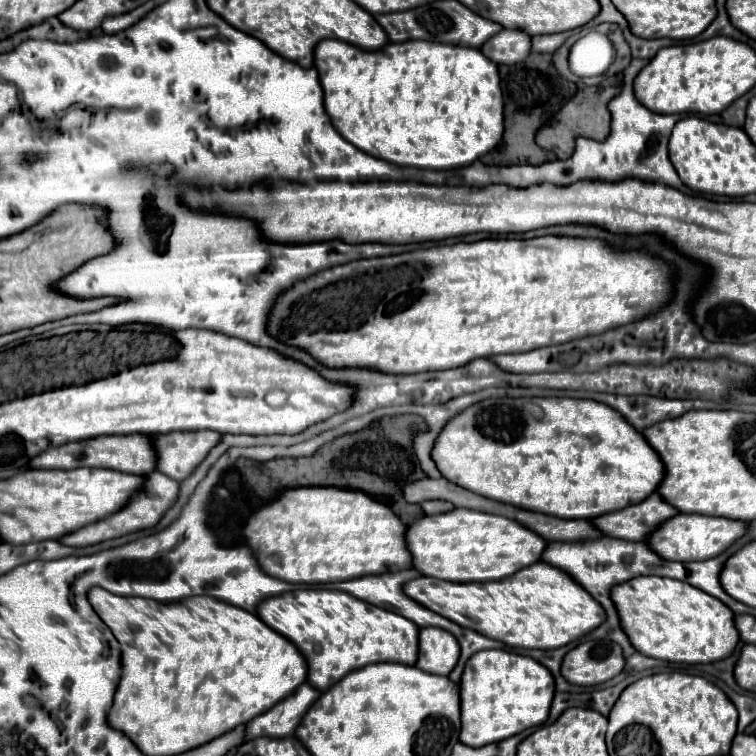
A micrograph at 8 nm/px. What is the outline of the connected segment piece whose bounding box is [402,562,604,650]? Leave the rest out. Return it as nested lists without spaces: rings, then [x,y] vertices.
[[[544,562],[526,566],[524,570],[518,570],[516,574],[502,580],[476,584],[454,584],[420,576],[406,582],[402,590],[414,602],[456,622],[458,626],[504,642],[512,648],[560,648],[604,622],[602,606],[566,572],[554,570],[554,566],[544,566]]]

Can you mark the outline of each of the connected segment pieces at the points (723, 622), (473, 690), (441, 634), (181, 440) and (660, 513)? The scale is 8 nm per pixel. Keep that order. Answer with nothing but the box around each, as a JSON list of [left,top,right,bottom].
[[610,576,740,664],[460,650,552,748],[418,628,460,676],[150,430,220,482],[590,492,678,542]]

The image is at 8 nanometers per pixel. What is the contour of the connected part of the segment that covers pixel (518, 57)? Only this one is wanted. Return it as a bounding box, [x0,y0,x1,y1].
[480,28,530,64]

